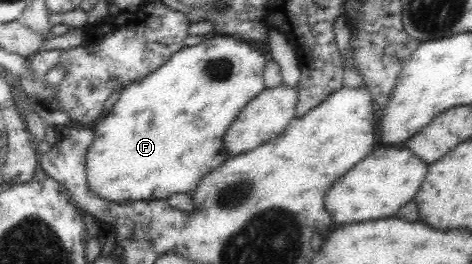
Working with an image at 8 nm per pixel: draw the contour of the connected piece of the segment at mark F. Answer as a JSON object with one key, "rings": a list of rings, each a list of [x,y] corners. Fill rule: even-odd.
{"rings":[[[212,33],[200,43],[192,46],[183,46],[181,50],[159,66],[155,72],[151,72],[142,79],[130,82],[123,86],[119,92],[119,99],[115,102],[112,109],[105,114],[100,122],[98,121],[92,127],[94,131],[93,142],[86,154],[86,177],[89,188],[101,198],[112,200],[113,202],[127,202],[127,200],[153,200],[166,199],[168,196],[177,193],[192,193],[199,184],[199,181],[211,171],[214,171],[219,165],[225,162],[230,156],[224,145],[224,136],[230,129],[231,123],[235,122],[237,115],[246,107],[246,104],[254,99],[260,92],[266,89],[264,83],[263,71],[268,63],[269,56],[260,46],[247,42],[242,38],[231,34]]]}

